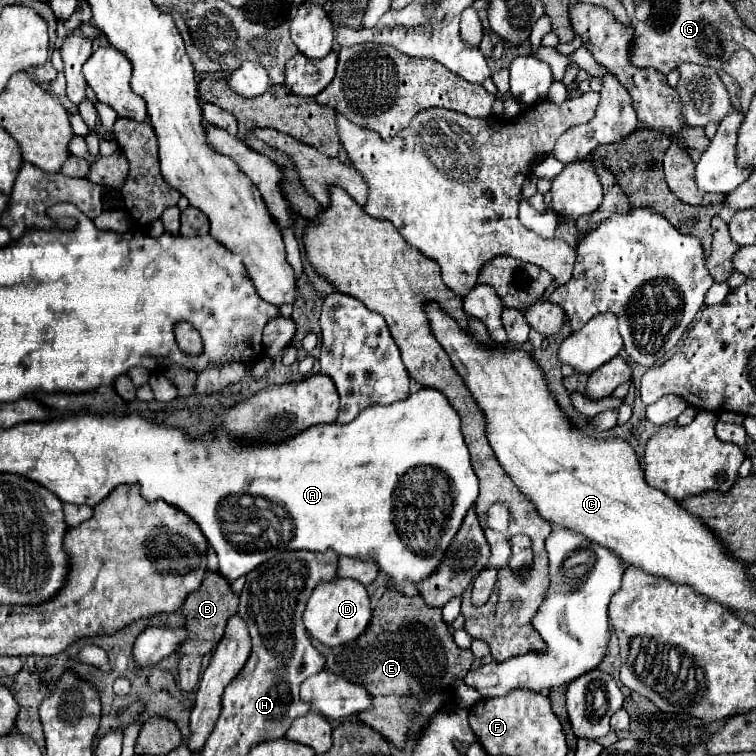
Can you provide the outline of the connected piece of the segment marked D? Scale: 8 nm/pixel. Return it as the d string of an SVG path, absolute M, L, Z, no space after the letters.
M332 579L332 581L324 581L316 585L316 589L312 591L306 603L302 619L304 619L308 633L314 639L318 639L320 643L328 647L338 647L338 645L344 645L346 641L360 637L364 629L368 627L370 615L372 615L370 599L368 599L364 585L352 579Z

